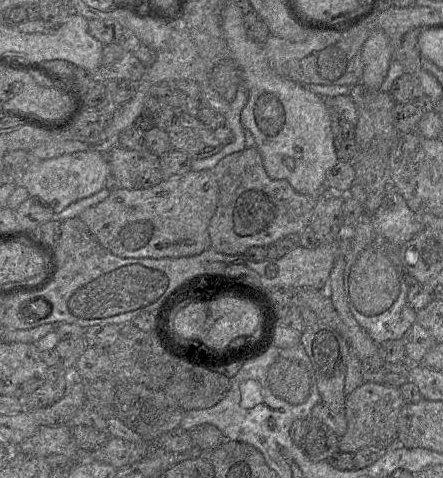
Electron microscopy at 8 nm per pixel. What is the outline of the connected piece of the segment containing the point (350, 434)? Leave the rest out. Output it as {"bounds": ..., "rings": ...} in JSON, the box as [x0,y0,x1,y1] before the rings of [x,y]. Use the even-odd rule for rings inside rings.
{"bounds":[339,382,404,454],"rings":[[[363,382],[345,398],[347,430],[339,438],[339,451],[354,454],[364,447],[386,450],[397,445],[397,419],[404,403],[400,387]]]}

